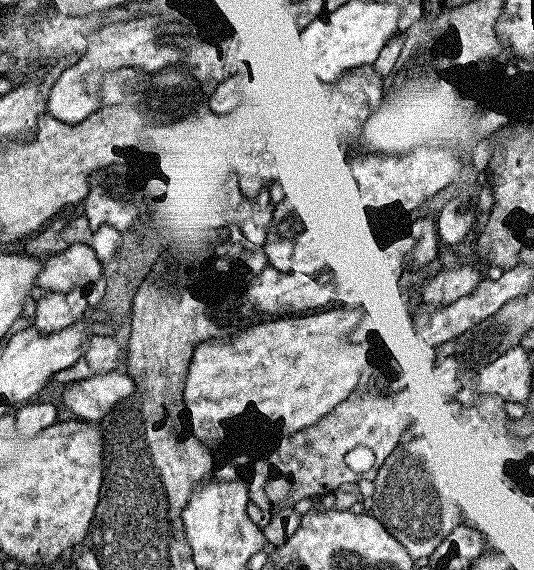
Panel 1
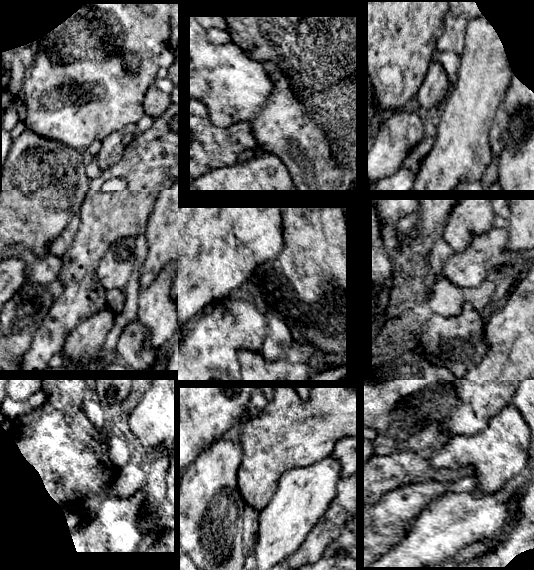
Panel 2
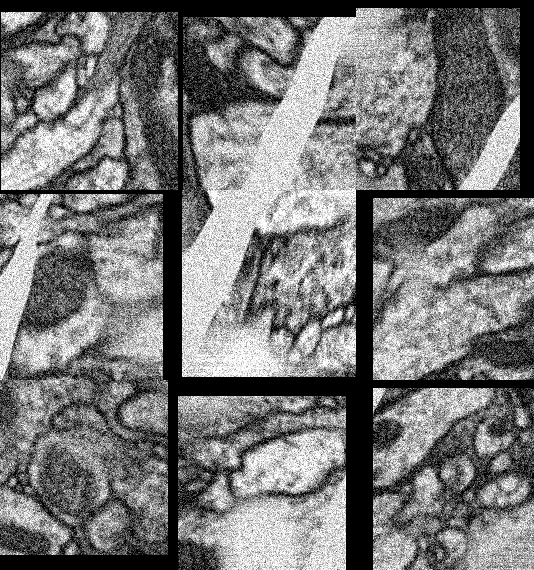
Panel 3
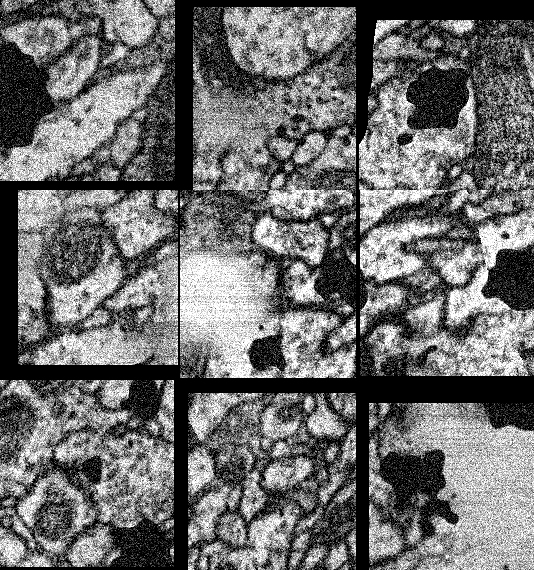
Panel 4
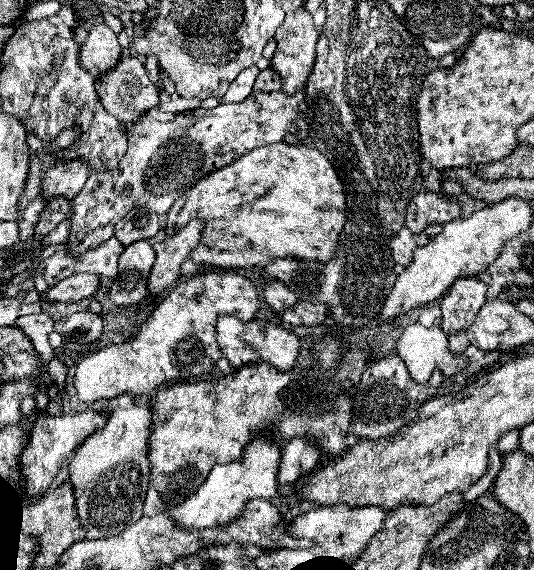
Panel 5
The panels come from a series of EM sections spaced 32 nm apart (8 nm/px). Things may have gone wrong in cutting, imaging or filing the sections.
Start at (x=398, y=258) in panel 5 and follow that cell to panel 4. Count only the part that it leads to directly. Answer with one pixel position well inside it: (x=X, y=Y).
(x=122, y=150)

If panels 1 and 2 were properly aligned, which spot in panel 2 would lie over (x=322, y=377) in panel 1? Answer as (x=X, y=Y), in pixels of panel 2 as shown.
(x=176, y=220)

